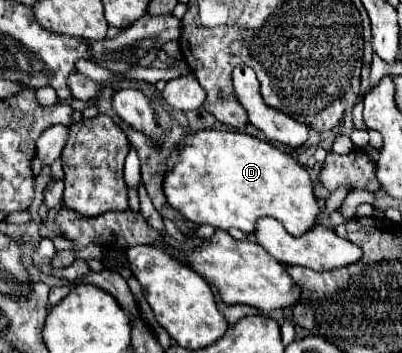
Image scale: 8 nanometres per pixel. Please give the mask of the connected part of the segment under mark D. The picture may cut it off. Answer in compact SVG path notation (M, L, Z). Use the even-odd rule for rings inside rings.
M201 129L197 133L185 135L181 147L175 147L171 151L171 157L167 159L163 193L167 197L167 203L177 209L185 219L197 225L213 225L225 231L237 227L245 233L253 233L255 221L259 217L275 217L287 229L287 233L299 237L315 225L319 215L309 173L275 145L237 131Z

